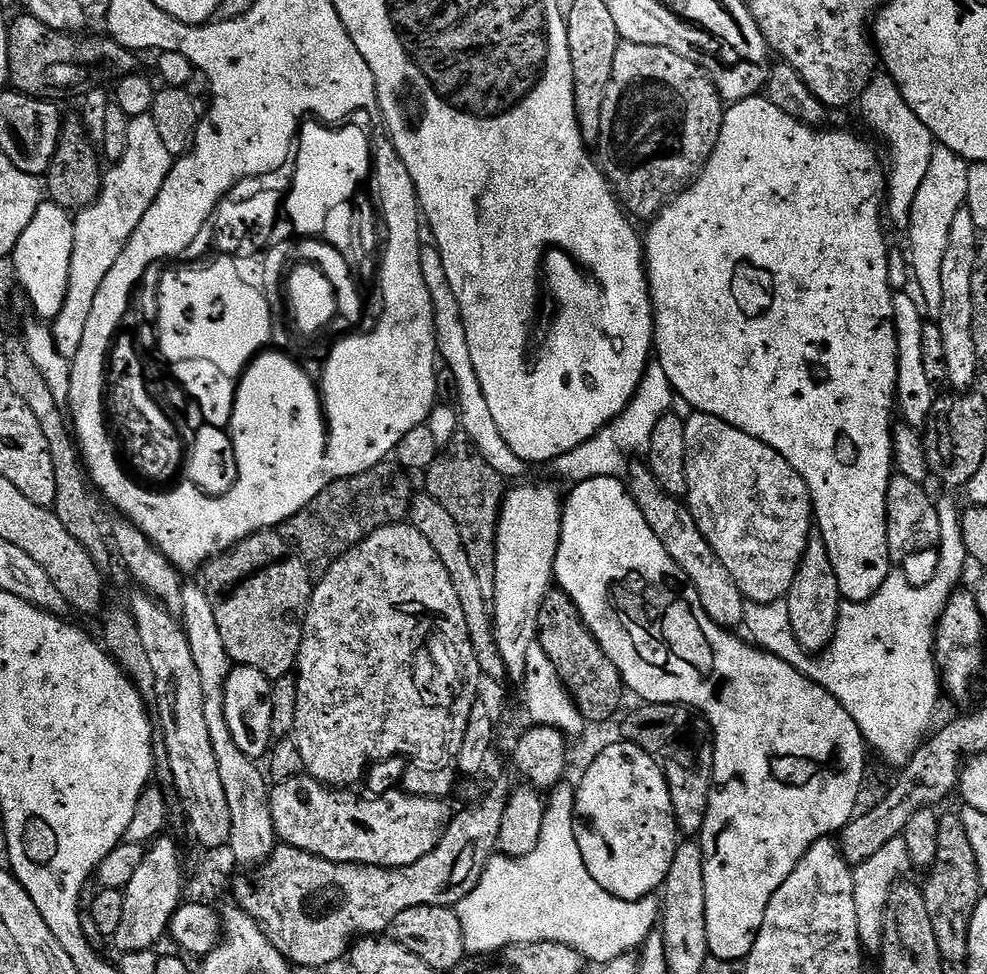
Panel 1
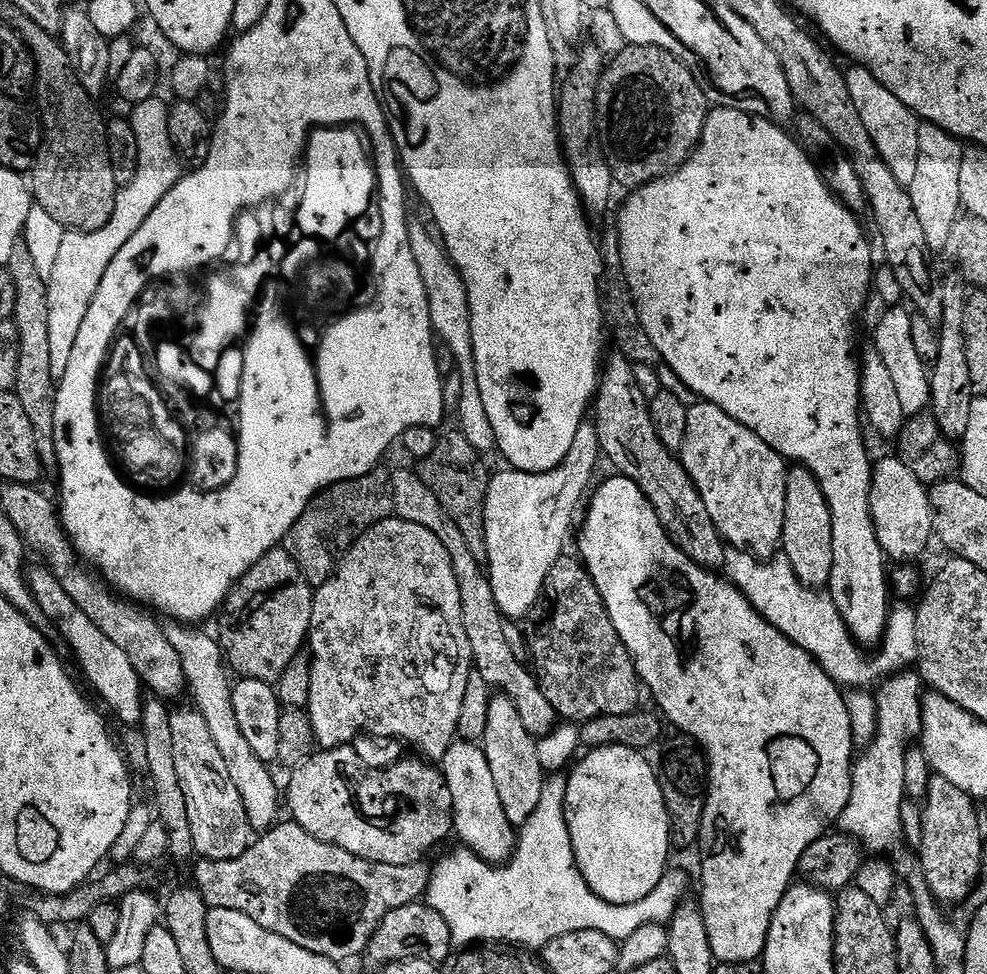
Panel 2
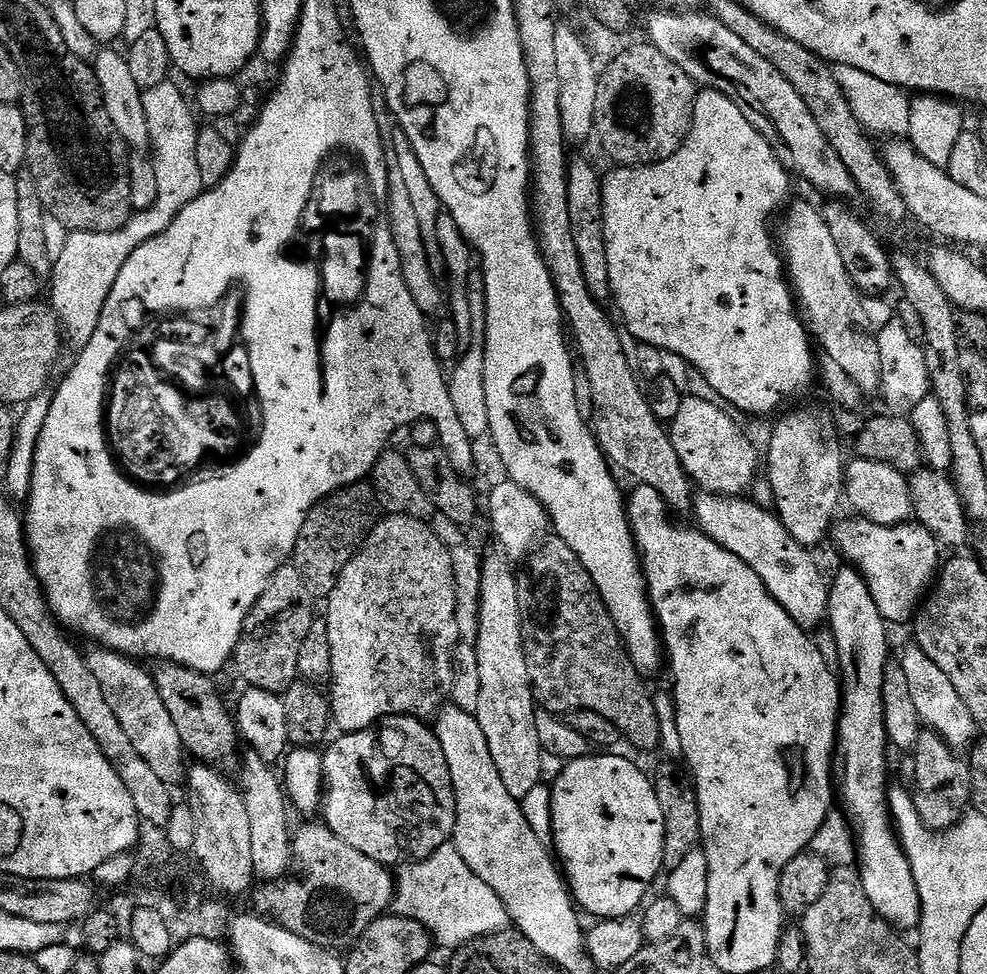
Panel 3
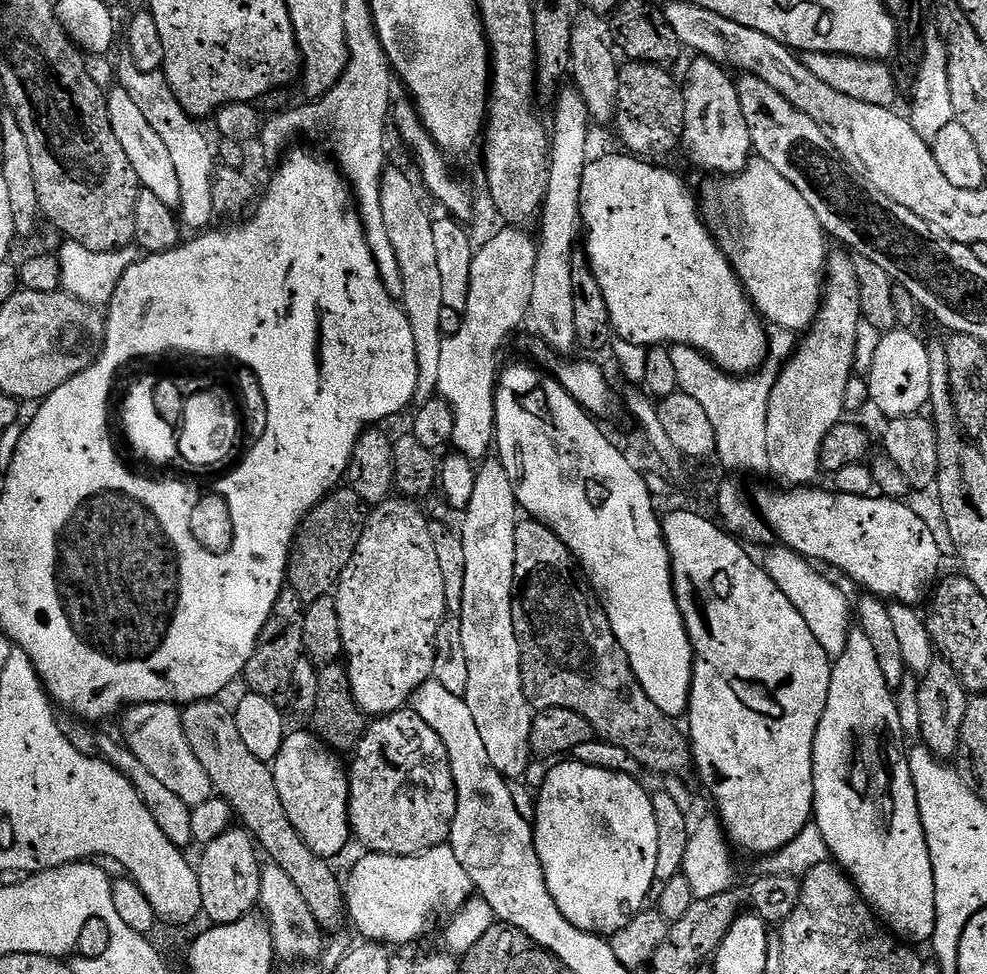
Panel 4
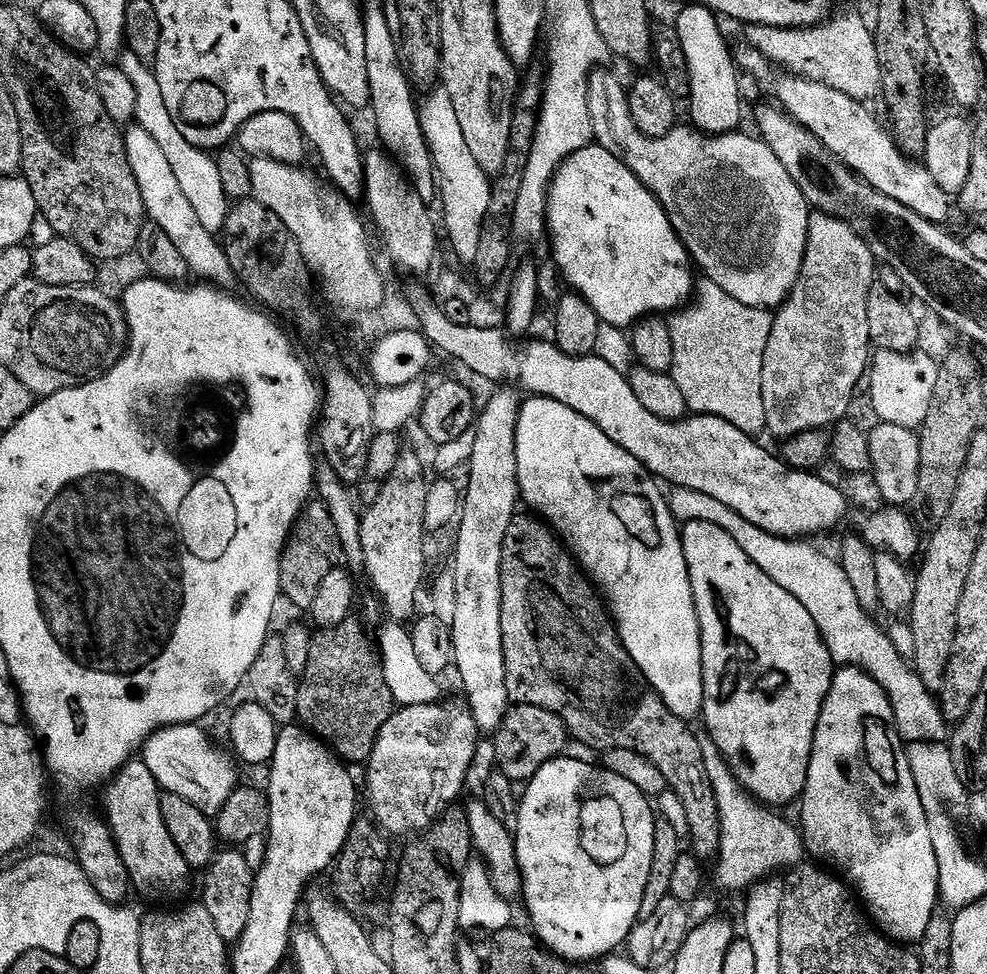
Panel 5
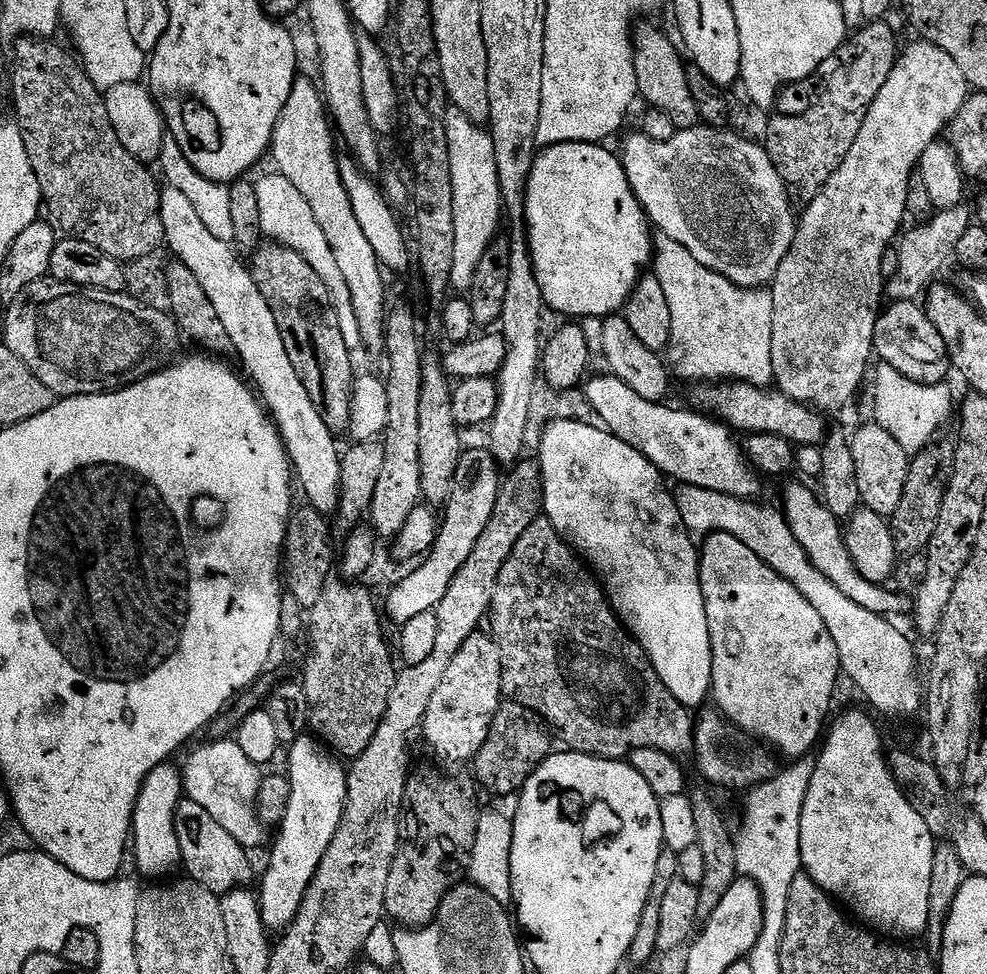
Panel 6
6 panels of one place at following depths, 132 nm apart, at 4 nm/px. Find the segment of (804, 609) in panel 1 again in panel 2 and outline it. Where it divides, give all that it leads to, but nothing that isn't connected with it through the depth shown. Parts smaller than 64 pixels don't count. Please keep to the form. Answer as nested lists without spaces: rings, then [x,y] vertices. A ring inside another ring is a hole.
[[[799,466],[789,467],[788,470],[782,556],[807,588],[827,589],[830,582],[830,570],[834,570],[830,506],[826,502],[826,494],[822,494],[814,474],[810,474],[810,470]]]

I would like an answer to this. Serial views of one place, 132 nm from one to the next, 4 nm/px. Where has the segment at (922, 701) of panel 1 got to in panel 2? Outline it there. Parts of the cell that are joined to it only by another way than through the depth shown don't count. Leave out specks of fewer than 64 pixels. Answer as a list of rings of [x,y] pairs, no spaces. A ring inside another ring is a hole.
[[[729,547],[724,554],[722,572],[731,580],[748,601],[790,642],[802,646],[826,670],[826,674],[836,684],[848,688],[860,688],[863,684],[872,684],[891,672],[900,672],[907,664],[915,665],[918,642],[915,641],[916,608],[891,609],[884,639],[878,645],[877,656],[863,656],[861,645],[848,632],[838,606],[834,606],[831,595],[815,588],[807,588],[794,574],[788,561],[773,558],[767,562],[756,559],[749,552],[739,552]],[[915,669],[890,677],[880,688],[876,700],[876,734],[866,752],[857,757],[852,769],[850,802],[837,820],[843,835],[850,835],[870,854],[894,852],[904,844],[901,804],[905,794],[906,738],[915,739],[921,732],[921,702],[924,683]]]

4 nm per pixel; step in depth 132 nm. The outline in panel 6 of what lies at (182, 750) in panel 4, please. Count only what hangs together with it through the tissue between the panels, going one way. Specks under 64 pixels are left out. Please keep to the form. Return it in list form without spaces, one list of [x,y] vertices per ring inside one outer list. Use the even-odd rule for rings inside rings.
[[[235,738],[216,740],[196,748],[182,763],[184,796],[198,802],[218,826],[223,826],[246,850],[253,850],[264,840],[265,825],[256,818],[254,805],[262,779],[261,769],[242,751]]]

